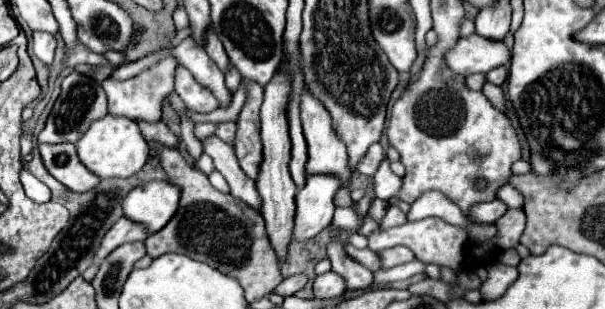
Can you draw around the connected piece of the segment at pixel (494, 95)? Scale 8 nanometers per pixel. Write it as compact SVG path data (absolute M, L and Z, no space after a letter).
M484 82L486 86L482 88L482 92L488 96L488 100L498 108L498 110L506 110L506 106L504 106L504 94L502 94L502 90L500 90L500 86L494 86L494 84L488 84L488 82Z

